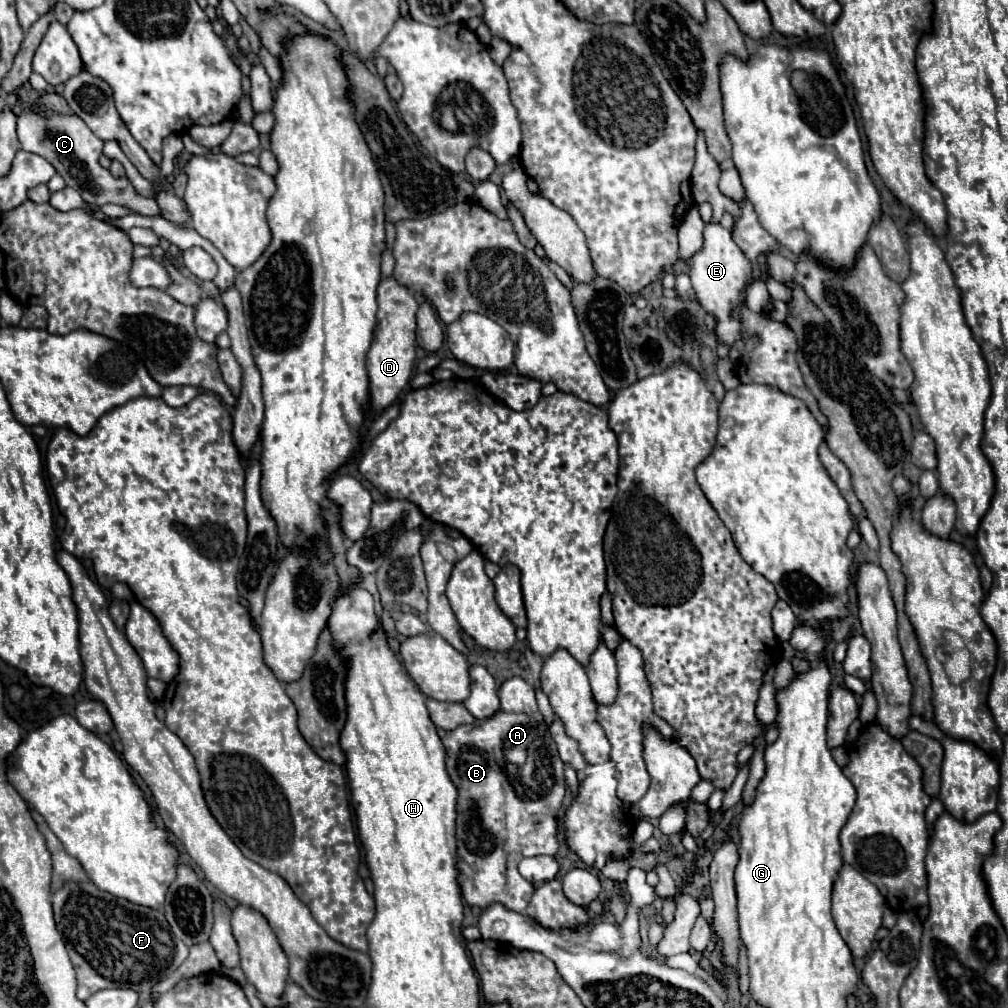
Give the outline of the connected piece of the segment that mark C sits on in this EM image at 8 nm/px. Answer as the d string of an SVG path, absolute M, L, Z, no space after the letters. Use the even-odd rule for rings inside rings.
M25 109L17 119L17 135L19 135L21 149L45 157L65 179L65 183L81 193L85 203L99 205L99 207L105 203L115 203L127 207L135 215L143 215L143 217L159 215L159 205L153 197L141 197L141 193L133 189L133 183L127 177L113 177L109 169L103 169L99 165L103 141L97 135L93 135L93 131L77 115L41 117L31 109Z

